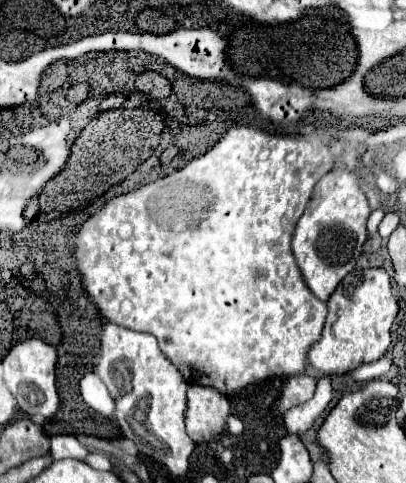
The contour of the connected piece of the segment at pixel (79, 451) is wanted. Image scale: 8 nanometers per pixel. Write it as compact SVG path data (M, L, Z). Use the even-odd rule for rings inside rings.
M61 434L61 436L53 436L51 438L51 452L53 460L63 460L63 458L77 458L77 460L83 460L89 450L79 444L79 440L71 434Z

